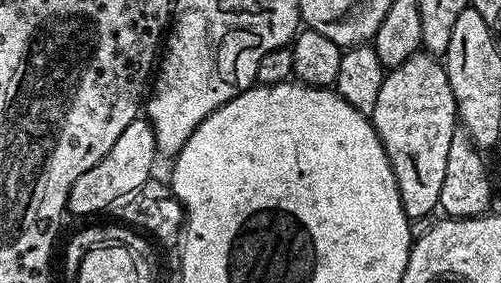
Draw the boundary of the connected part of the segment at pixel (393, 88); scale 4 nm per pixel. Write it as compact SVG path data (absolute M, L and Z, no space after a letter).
M420 52L409 56L405 64L390 67L381 84L381 92L377 92L377 104L369 117L393 168L401 204L408 219L416 220L426 214L436 213L441 184L444 183L445 164L448 163L449 142L457 129L455 97L449 84L446 65L436 55Z

